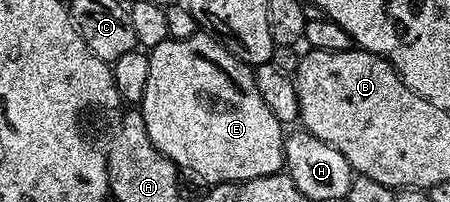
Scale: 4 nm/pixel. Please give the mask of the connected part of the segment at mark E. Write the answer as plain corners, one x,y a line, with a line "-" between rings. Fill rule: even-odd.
206,32
194,34
185,40
166,38
161,44
150,47
147,59
149,60
149,81
145,84
145,96
141,103
141,113
145,120
145,132
149,132
149,140
153,140
156,148
180,171
186,172
186,170
188,170
189,173
196,174
196,176
203,181
203,184
214,184
217,182
237,182
242,184
253,180
257,176
277,174
284,169
284,123
279,122
277,116
273,116
273,112
269,112
269,104
265,104
265,100
261,100
261,92
257,92
254,69
248,66
247,63
237,60
237,56
230,54
227,49
219,43
218,38

